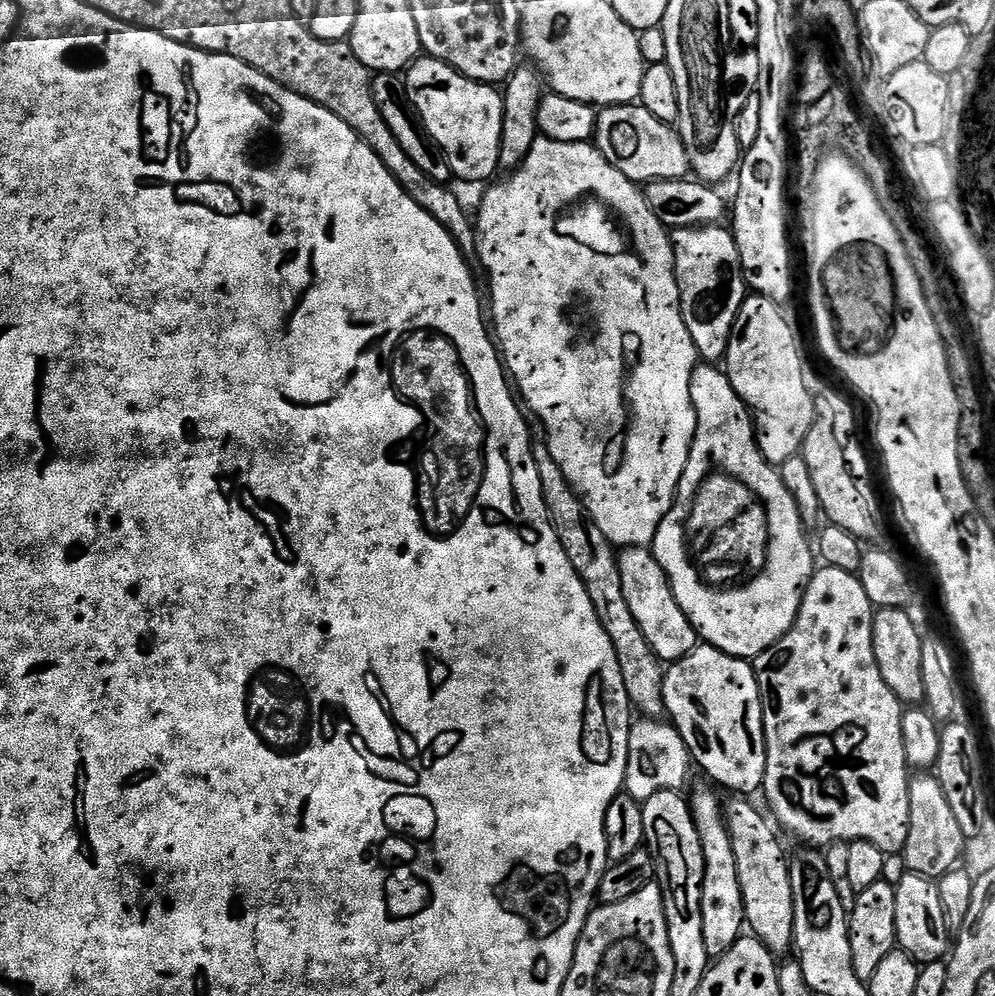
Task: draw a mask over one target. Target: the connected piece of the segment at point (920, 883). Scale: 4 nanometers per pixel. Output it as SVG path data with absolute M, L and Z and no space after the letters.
M905 871L902 882L895 886L894 926L899 951L912 957L921 966L944 960L950 952L950 933L946 926L946 914L942 910L942 898L938 898L937 881L920 876L917 872Z

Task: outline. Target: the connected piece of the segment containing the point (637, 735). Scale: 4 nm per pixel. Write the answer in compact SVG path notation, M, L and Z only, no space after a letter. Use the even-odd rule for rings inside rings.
M640 718L633 723L623 787L627 795L643 802L654 798L654 794L659 792L683 789L682 786L687 782L691 772L694 772L693 758L688 752L682 734L678 734L671 722L665 722L660 718Z

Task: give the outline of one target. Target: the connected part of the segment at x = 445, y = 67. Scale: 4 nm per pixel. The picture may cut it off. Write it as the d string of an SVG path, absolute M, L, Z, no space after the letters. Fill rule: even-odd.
M430 55L414 61L403 81L424 131L444 151L453 177L457 181L469 180L472 184L491 181L491 176L500 168L503 95L493 85L466 78L446 62Z

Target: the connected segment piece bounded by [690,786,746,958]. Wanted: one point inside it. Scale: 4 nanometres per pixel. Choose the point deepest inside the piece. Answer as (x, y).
(723, 922)

